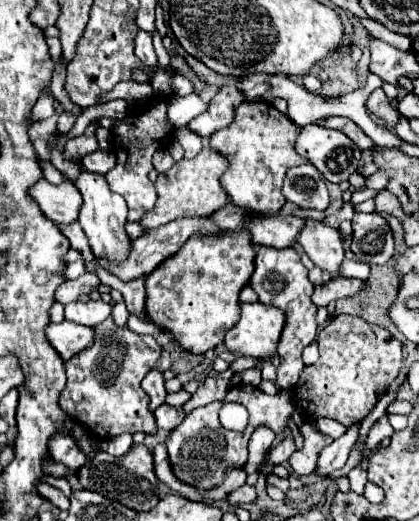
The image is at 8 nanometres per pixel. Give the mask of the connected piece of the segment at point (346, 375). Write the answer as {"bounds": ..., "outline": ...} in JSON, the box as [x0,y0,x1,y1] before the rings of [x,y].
{"bounds":[294,314,402,426],"outline":[[[340,314],[330,320],[326,328],[318,334],[318,348],[320,348],[320,358],[316,364],[306,366],[300,374],[298,384],[294,386],[294,402],[296,406],[302,406],[302,410],[312,416],[326,416],[332,420],[342,422],[344,426],[350,426],[354,422],[360,422],[366,418],[366,414],[374,408],[376,404],[376,394],[386,392],[388,384],[398,376],[398,370],[402,366],[402,342],[394,338],[386,328],[374,326],[358,316],[350,314]]]}

